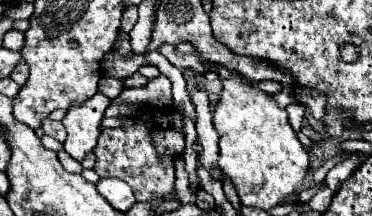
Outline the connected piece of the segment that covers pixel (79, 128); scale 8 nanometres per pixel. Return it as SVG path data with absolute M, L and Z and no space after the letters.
M95 93L89 101L73 105L67 111L67 117L63 119L63 125L67 129L67 141L63 147L79 163L97 143L97 137L101 133L99 123L109 105L111 105L109 97L105 97L103 93Z

